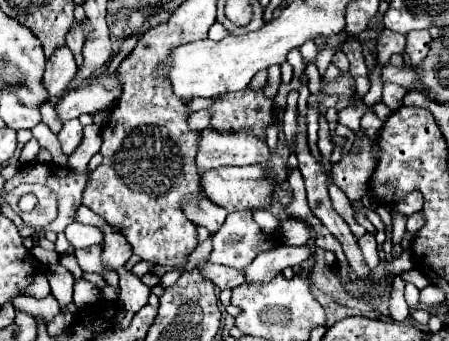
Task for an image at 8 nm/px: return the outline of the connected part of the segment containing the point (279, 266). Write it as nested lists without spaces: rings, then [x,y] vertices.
[[[276,245],[270,251],[260,253],[246,269],[246,281],[248,283],[266,283],[270,277],[276,277],[282,273],[286,267],[296,267],[308,261],[312,255],[310,247],[292,247],[292,245]]]

